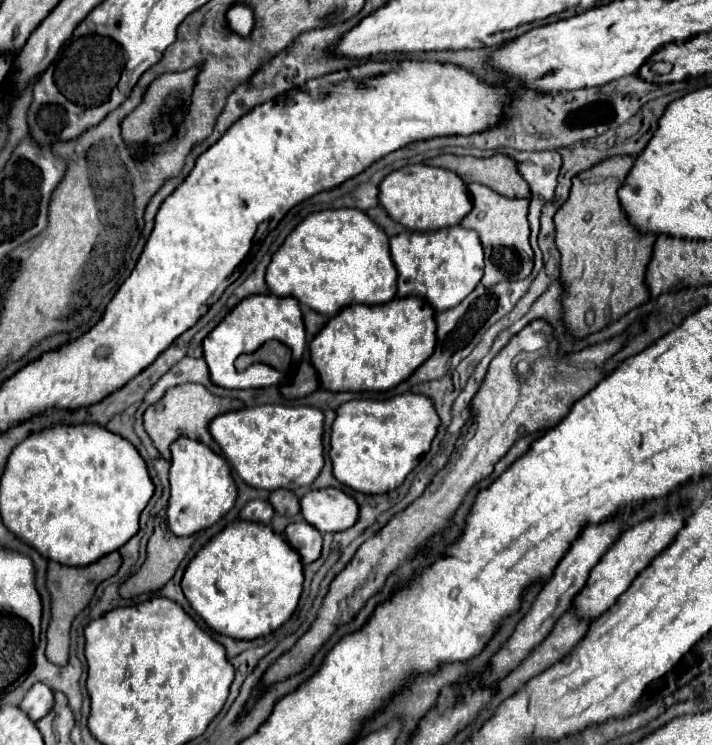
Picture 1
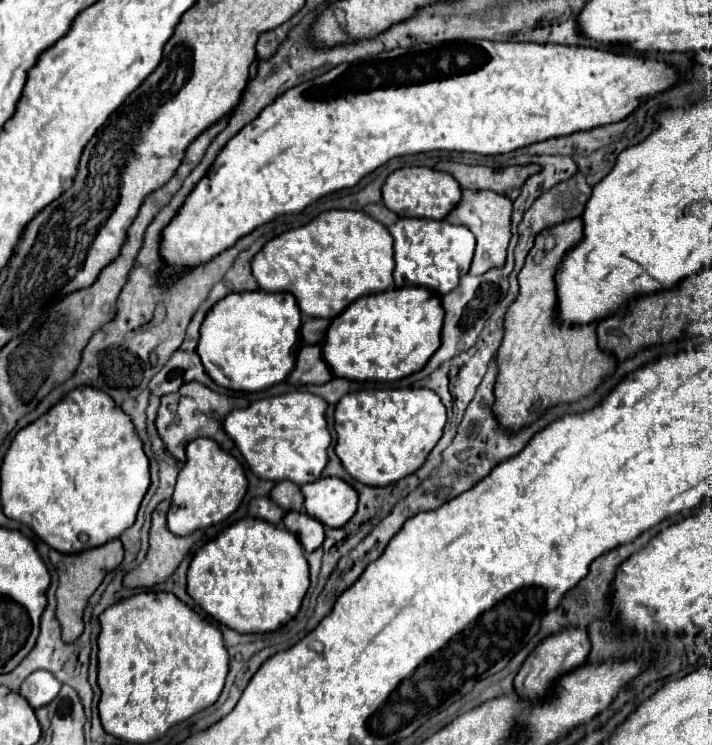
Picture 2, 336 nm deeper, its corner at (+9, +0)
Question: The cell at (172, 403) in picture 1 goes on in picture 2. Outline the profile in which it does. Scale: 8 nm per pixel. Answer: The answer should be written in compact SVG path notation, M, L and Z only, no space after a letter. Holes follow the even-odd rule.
M191 382L191 384L183 384L183 388L179 388L179 392L175 394L167 394L161 398L161 406L159 406L159 414L155 420L155 426L159 430L159 434L165 438L167 442L167 450L171 454L175 454L175 444L177 450L183 452L183 448L193 440L193 438L211 438L217 440L217 444L223 450L231 450L233 448L233 440L225 434L223 430L223 416L227 414L227 402L221 402L219 394L209 392L207 386L199 384L199 382Z

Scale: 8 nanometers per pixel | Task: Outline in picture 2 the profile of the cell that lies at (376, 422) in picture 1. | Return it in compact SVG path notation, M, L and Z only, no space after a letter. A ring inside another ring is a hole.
M371 388L345 394L335 408L337 446L345 470L361 484L387 486L417 472L447 422L441 398L427 388Z

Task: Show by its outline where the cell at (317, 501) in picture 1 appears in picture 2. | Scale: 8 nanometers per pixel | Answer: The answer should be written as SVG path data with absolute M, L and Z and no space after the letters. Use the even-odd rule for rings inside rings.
M319 478L303 484L305 510L329 528L341 528L355 514L357 492L341 478Z

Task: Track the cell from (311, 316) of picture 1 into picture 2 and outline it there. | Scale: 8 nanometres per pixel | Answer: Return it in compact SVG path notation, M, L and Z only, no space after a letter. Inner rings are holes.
M309 318L301 326L301 336L307 344L321 344L325 340L327 326L329 326L329 320L325 320L325 318Z

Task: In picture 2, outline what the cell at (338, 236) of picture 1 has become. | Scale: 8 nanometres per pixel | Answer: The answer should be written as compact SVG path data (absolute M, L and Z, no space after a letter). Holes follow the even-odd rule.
M329 210L301 228L269 240L251 262L261 290L291 292L302 315L339 316L359 296L369 296L393 284L393 238L381 222L355 210Z

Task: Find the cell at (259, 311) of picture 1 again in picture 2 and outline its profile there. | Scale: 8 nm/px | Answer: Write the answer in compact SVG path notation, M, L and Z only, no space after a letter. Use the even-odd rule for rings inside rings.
M231 292L219 300L201 324L197 354L207 374L225 388L259 392L271 388L291 374L301 348L301 312L289 292Z

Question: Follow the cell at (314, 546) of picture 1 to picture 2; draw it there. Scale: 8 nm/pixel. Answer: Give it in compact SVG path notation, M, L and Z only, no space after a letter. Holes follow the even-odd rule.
M287 512L283 524L289 532L293 532L307 552L317 550L325 540L325 530L319 520L309 516L307 512Z

